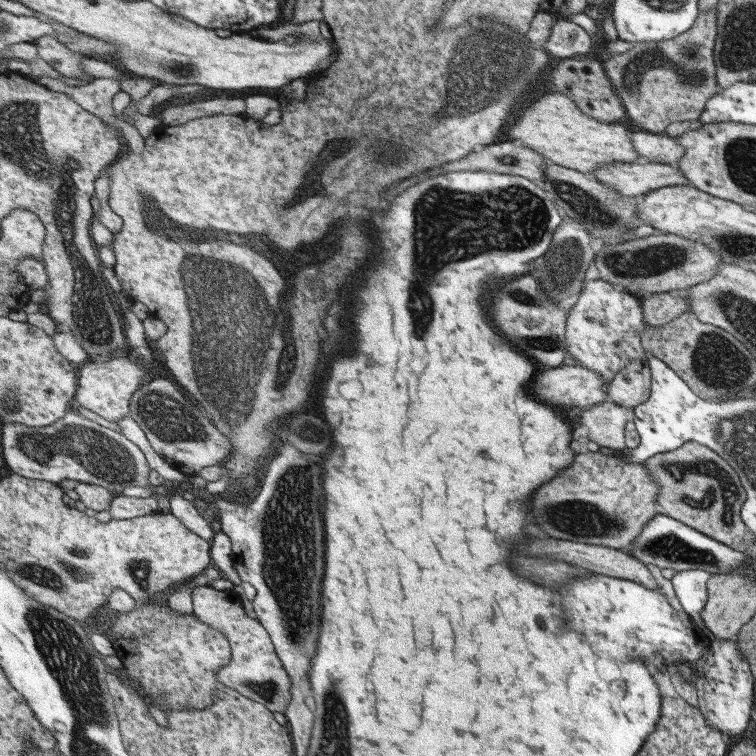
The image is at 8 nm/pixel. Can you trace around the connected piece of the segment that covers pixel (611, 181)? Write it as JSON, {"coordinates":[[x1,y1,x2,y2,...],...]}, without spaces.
{"coordinates":[[614,163,592,171,597,181,613,187,619,195,638,198,643,193,665,186,689,185,684,174,674,164]]}

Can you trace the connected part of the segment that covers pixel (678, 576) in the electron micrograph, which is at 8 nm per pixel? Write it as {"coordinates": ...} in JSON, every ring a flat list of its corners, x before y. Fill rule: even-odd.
{"coordinates":[[689,569,677,571,670,579,675,596,687,616,695,621,696,627,700,628,702,635,707,635,710,640,714,636,703,624,700,615,701,609,707,600,707,579,709,573,703,569]]}

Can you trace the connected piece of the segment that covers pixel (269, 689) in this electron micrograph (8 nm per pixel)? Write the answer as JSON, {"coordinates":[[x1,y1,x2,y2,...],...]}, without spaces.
{"coordinates":[[197,586,191,593,194,613,205,623,221,630,229,641,229,662,218,672,221,687,235,689,262,704,274,714,281,714,290,702,290,676,275,656,274,644,262,624,249,618,241,608,242,597,236,590,217,590]]}

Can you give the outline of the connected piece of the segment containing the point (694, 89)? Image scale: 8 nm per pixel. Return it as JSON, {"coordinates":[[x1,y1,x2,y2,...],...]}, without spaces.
{"coordinates":[[716,10,698,11,693,25,663,42,638,42,626,52,611,55,602,64,604,73,620,99,624,113,643,130,664,132,673,122,701,119,707,99,715,95,713,76,715,39,718,34]]}

